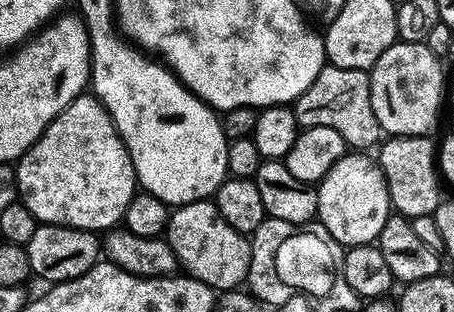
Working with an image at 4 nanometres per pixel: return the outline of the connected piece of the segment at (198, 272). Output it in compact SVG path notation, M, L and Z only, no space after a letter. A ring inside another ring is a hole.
M215 201L191 202L177 206L168 215L166 240L174 252L179 269L190 278L202 280L213 292L235 290L245 285L252 243L240 234L218 212Z

